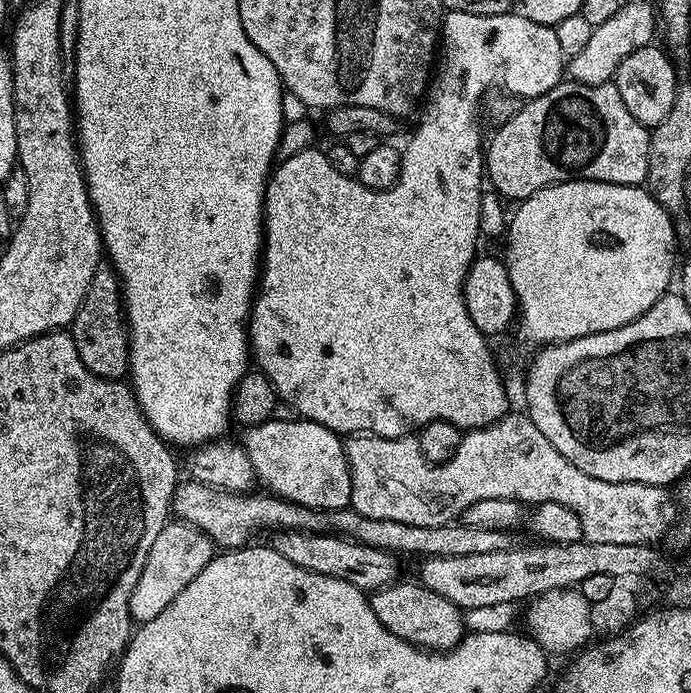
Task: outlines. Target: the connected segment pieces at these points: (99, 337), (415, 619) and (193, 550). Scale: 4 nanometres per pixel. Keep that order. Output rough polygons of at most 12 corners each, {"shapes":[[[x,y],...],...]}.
{"shapes":[[[97,268],[70,325],[82,366],[120,380],[128,330],[118,277]],[[424,584],[371,593],[378,622],[420,648],[446,652],[464,612]],[[192,524],[154,538],[130,594],[137,625],[158,618],[212,561]]]}

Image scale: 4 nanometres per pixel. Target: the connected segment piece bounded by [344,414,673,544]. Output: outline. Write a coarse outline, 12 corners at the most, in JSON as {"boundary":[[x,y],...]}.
{"boundary":[[527,414],[441,464],[412,434],[349,435],[350,507],[406,526],[474,502],[570,506],[590,542],[652,544],[667,487],[602,482]]}

